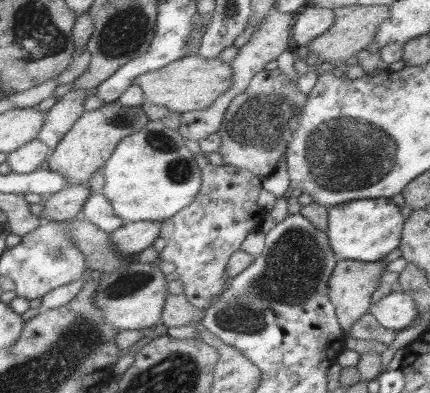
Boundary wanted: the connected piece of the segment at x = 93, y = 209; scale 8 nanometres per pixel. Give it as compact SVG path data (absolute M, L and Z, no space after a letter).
M90 193L82 206L80 217L108 234L126 223L114 215L112 206L101 193Z

